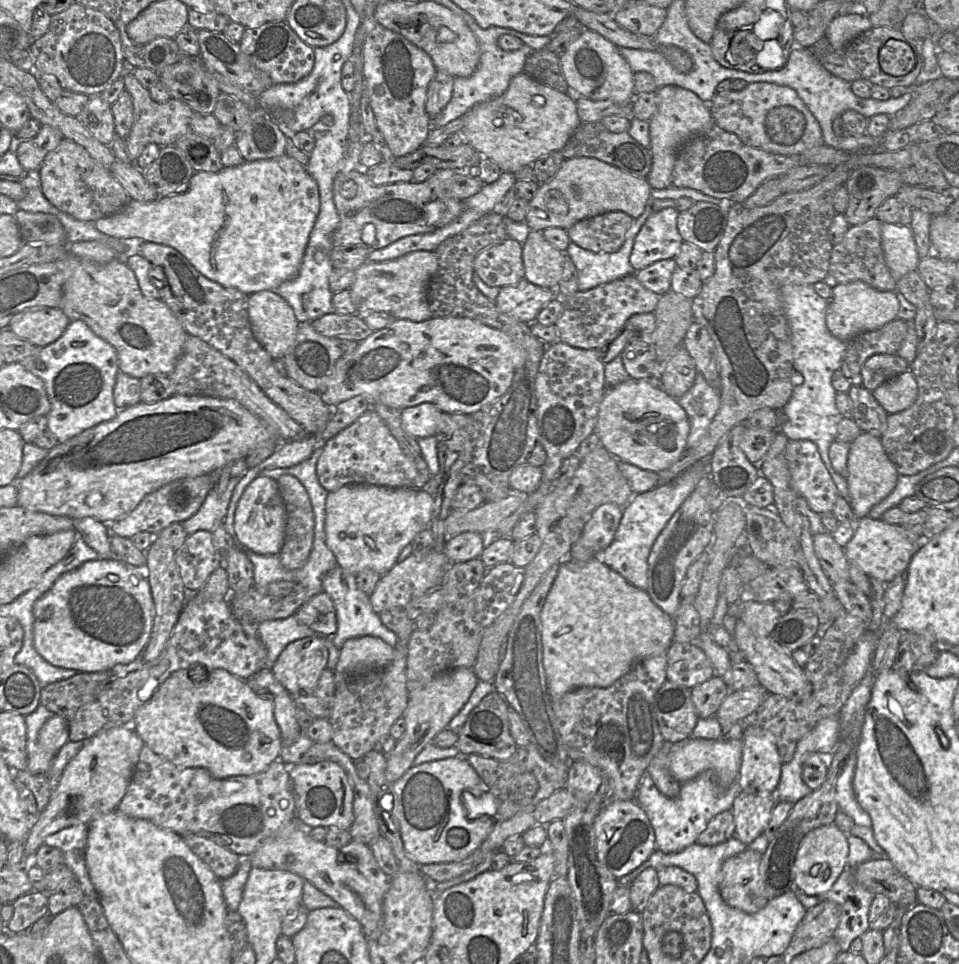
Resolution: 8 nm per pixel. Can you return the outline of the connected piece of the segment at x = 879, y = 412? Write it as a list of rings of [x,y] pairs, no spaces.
[[[851,386],[847,392],[852,402],[852,419],[862,432],[878,438],[886,429],[888,413],[881,407],[873,394],[861,386]]]

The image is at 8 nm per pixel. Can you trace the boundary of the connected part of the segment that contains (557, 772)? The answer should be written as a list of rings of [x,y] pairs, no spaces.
[[[531,743],[518,747],[508,760],[496,760],[478,754],[470,754],[466,758],[495,798],[497,804],[497,812],[493,817],[495,822],[505,821],[517,812],[536,805],[564,788],[570,768],[570,763],[549,763]]]

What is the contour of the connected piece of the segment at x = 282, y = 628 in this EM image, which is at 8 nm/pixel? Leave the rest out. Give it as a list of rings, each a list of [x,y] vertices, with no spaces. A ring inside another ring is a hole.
[[[295,614],[285,619],[261,622],[257,627],[258,639],[267,651],[264,668],[270,669],[288,644],[303,638],[323,636],[300,623]]]

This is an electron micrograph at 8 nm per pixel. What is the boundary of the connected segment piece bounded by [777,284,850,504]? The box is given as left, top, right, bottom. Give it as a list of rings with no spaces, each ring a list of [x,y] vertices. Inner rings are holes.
[[[786,285],[782,288],[782,300],[791,330],[794,368],[803,381],[795,385],[790,400],[781,410],[783,418],[777,432],[782,432],[789,440],[809,440],[815,443],[839,495],[850,504],[846,478],[834,470],[829,458],[829,448],[843,419],[836,406],[837,391],[832,386],[832,375],[841,368],[848,342],[836,338],[828,330],[826,311],[829,301],[819,296],[813,285]]]

